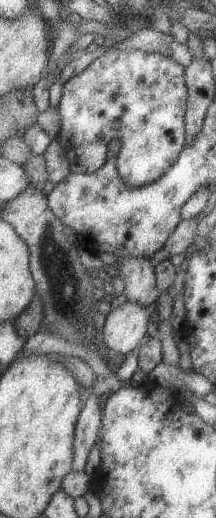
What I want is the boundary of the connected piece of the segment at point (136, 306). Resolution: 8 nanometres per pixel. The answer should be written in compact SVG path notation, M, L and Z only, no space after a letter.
M128 299L121 306L114 306L107 316L103 339L110 349L127 355L141 349L150 331L150 321L152 321L151 308Z

